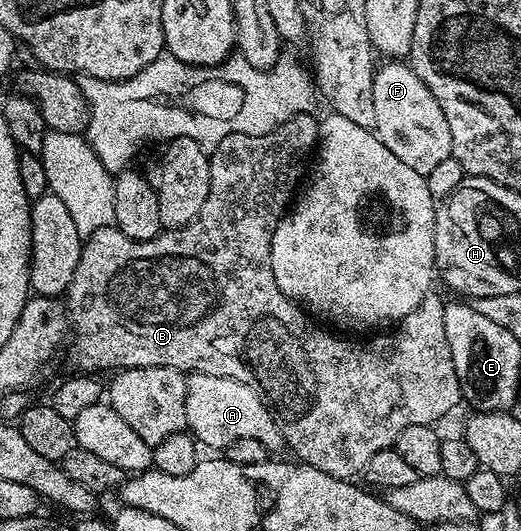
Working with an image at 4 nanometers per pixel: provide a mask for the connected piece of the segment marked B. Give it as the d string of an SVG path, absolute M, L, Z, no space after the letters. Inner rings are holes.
M300 113L291 119L287 119L279 127L275 127L271 132L263 135L243 135L242 133L232 133L227 135L220 143L219 147L211 150L209 159L209 190L207 191L207 203L203 203L203 207L199 211L199 215L191 223L187 223L178 229L167 229L157 234L155 239L150 241L132 241L127 239L127 235L123 235L123 231L119 231L113 225L103 227L99 231L95 231L91 236L84 238L81 254L78 257L78 265L71 275L70 283L63 292L63 304L67 310L67 321L77 334L72 334L71 345L73 341L73 361L78 365L78 370L81 371L97 371L93 369L109 369L123 370L134 369L135 367L151 367L152 365L169 365L172 369L180 369L182 373L188 375L190 373L202 373L203 375L219 375L227 379L239 379L239 383L247 383L247 387L251 387L251 391L255 391L255 395L259 395L259 399L263 399L263 403L273 413L274 419L277 421L277 426L281 428L281 435L286 446L290 445L293 448L292 456L298 462L315 467L319 471L327 471L327 475L332 477L343 477L346 479L357 479L362 476L367 467L367 463L371 459L371 455L375 455L375 451L383 451L384 449L392 449L397 444L399 439L399 431L403 431L407 427L415 427L416 425L432 425L438 424L437 420L440 417L445 417L457 404L462 404L463 398L461 396L461 388L459 387L459 375L455 375L455 363L451 359L451 343L447 343L447 327L443 324L443 315L445 314L445 307L447 304L446 298L443 299L437 294L437 291L431 291L419 303L419 307L415 307L415 311L411 311L411 315L407 315L403 320L396 322L388 331L377 331L372 334L370 341L348 341L345 337L336 337L333 333L328 333L325 329L320 329L317 325L312 325L310 314L298 302L290 301L287 295L283 295L283 291L279 291L279 283L275 283L275 271L271 271L271 235L275 231L275 227L285 216L287 210L290 208L291 202L294 200L293 192L302 184L301 172L305 169L305 160L310 160L311 154L316 150L319 142L317 139L317 127L319 121L312 113Z

